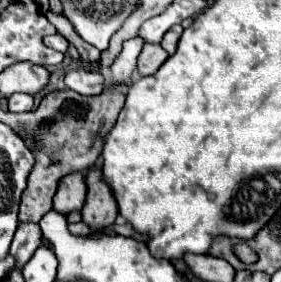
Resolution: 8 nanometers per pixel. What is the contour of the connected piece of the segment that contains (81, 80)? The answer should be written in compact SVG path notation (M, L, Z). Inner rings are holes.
M72 69L66 73L66 87L80 93L80 95L98 95L104 87L104 75L100 71L86 71L86 69Z

